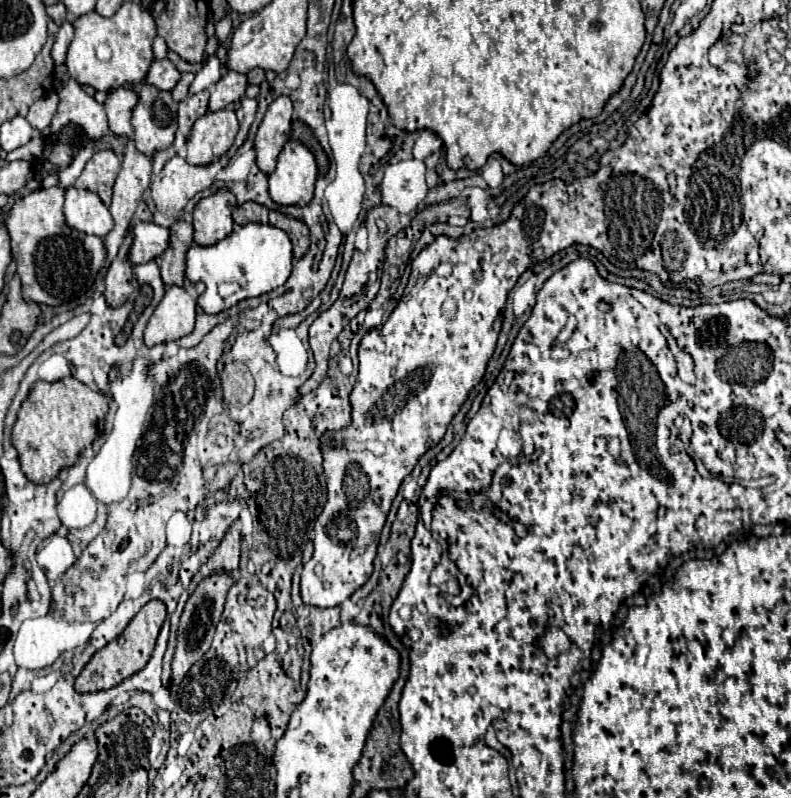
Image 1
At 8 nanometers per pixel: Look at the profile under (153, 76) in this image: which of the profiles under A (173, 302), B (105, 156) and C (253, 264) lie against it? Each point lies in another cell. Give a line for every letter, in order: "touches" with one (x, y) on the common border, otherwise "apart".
A: apart
B: apart
C: apart

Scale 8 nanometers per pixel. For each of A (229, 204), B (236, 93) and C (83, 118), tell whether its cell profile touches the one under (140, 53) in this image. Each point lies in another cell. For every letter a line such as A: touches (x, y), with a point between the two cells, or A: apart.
A: apart
B: apart
C: touches (76, 79)

